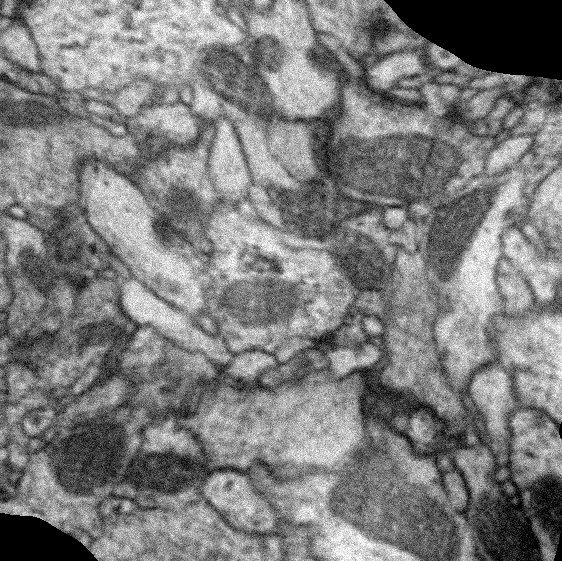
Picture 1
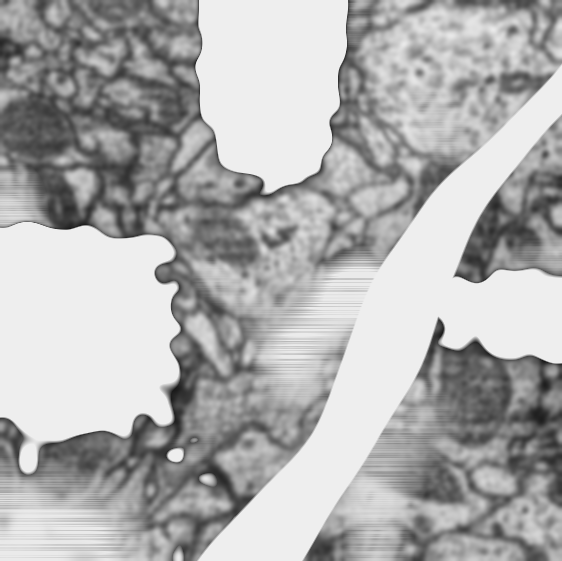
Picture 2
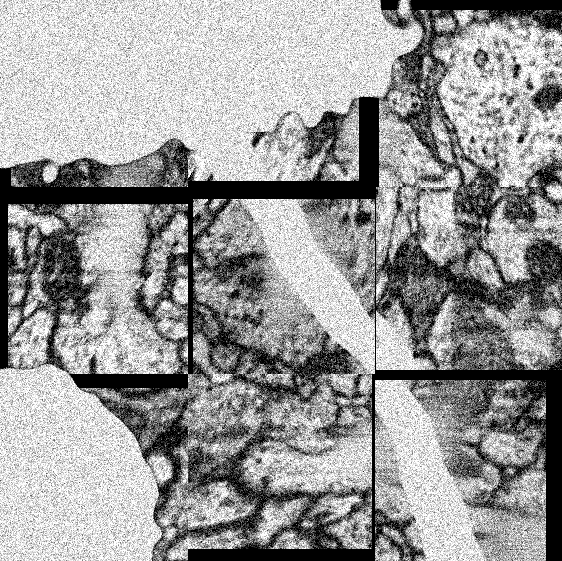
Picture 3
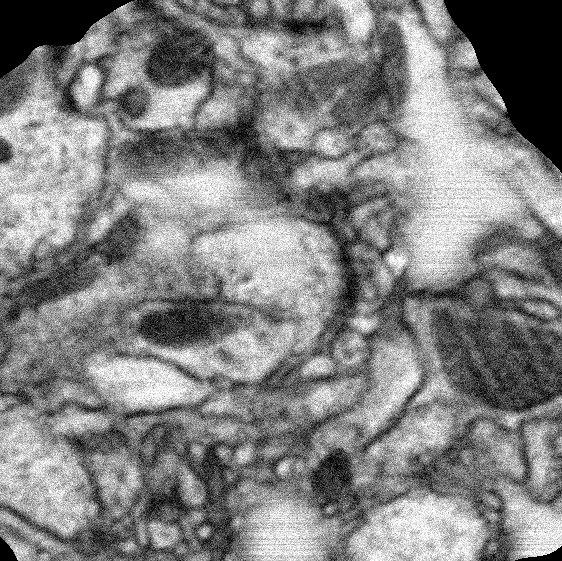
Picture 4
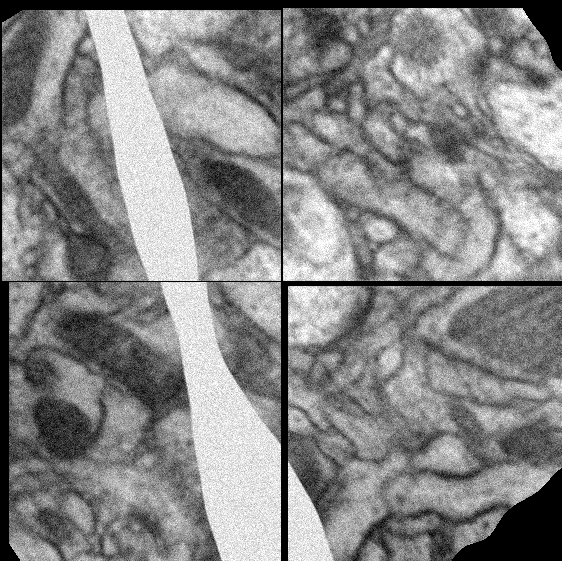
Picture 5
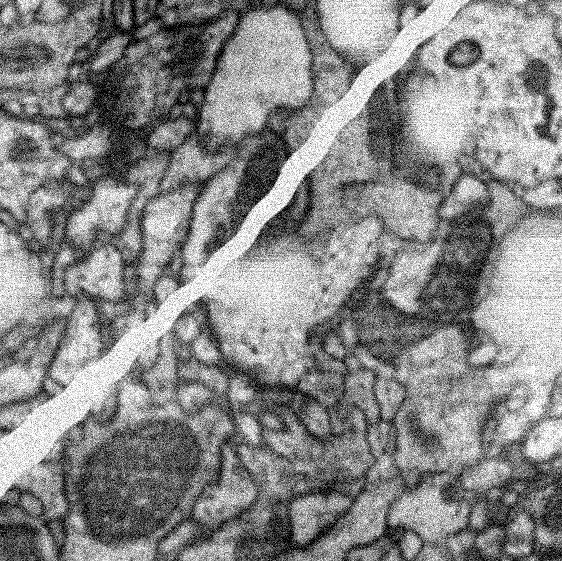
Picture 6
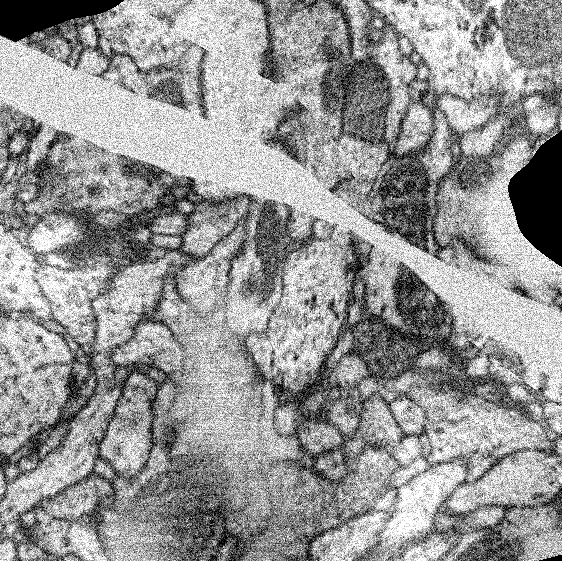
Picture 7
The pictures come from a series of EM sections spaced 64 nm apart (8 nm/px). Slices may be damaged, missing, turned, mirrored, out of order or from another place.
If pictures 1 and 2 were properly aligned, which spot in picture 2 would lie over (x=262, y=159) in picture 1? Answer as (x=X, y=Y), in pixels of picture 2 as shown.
(x=392, y=223)

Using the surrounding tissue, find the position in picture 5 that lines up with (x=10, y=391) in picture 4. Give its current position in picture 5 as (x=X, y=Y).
(x=88, y=62)

